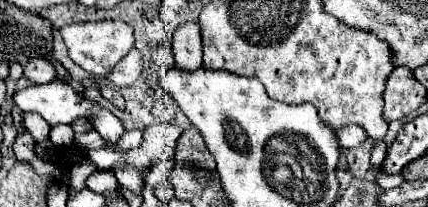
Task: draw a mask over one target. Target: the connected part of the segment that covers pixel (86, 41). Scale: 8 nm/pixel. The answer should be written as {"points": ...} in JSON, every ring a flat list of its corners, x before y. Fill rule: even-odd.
{"points":[[95,21,95,23,71,23,57,29,69,49,71,61,83,67,91,75,105,77,135,45,133,27,125,21]]}

